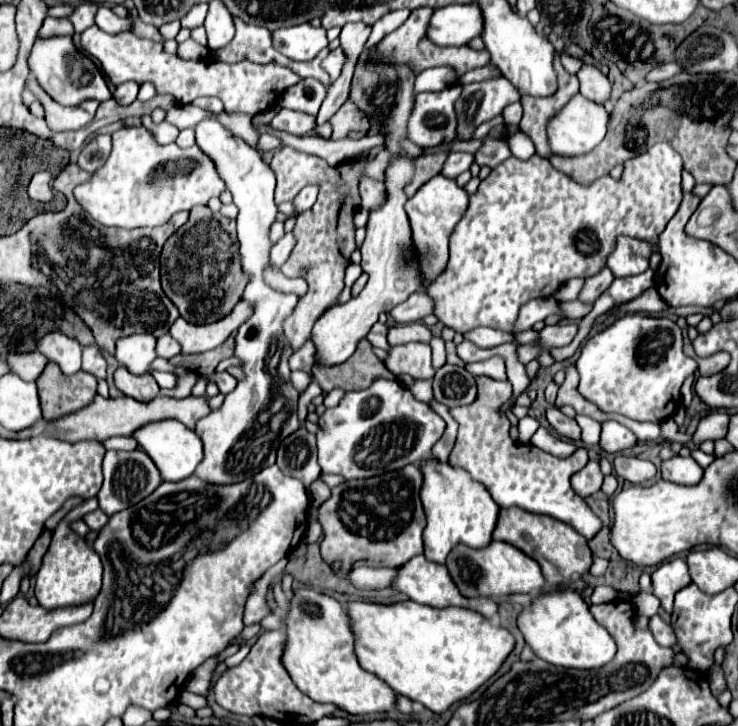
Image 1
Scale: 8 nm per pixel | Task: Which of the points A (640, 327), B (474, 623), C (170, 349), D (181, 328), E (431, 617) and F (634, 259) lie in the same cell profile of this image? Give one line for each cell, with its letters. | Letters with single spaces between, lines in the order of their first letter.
A
B E
C
D
F

